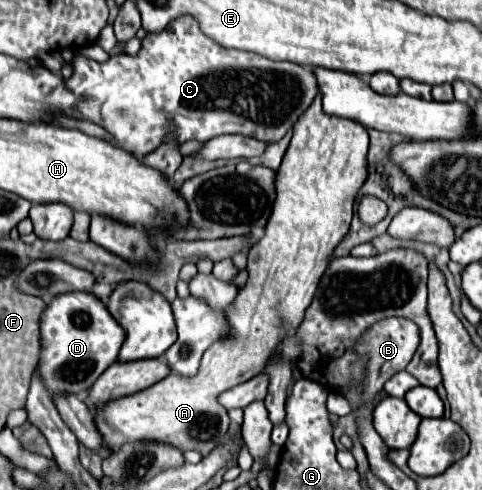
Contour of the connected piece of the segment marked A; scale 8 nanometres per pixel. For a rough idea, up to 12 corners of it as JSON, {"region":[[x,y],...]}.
{"region":[[294,124],[266,234],[194,378],[96,410],[104,444],[204,456],[282,356],[368,178],[368,130]]}

